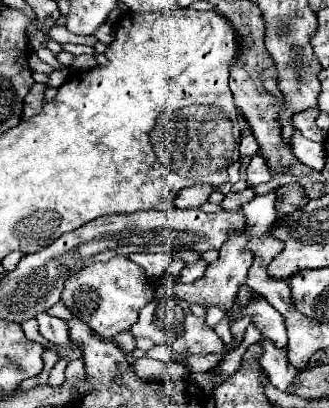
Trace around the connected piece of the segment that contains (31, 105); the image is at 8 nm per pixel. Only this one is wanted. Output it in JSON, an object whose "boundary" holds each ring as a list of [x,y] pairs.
{"boundary":[[[35,83],[31,87],[31,91],[27,93],[25,101],[23,101],[23,119],[29,119],[33,115],[37,115],[43,109],[43,93],[45,93],[45,85],[43,83]]]}

